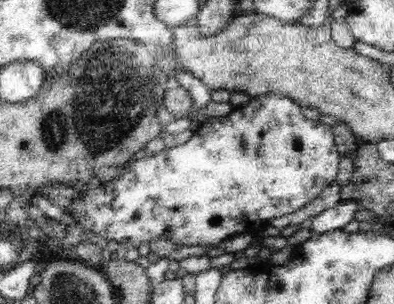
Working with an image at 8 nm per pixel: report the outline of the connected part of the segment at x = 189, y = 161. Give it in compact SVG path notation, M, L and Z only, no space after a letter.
M266 94L260 97L252 98L245 106L234 109L228 116L212 117L202 123L202 127L198 127L194 135L180 147L164 148L154 154L146 154L143 158L134 161L134 165L116 181L110 181L108 185L102 185L102 189L92 189L90 195L86 195L84 199L78 197L74 199L72 207L68 209L68 213L72 213L74 217L78 215L78 223L84 225L86 229L90 229L92 233L98 233L106 239L114 239L122 245L140 245L142 241L150 241L150 239L170 239L178 245L178 247L186 245L216 245L220 242L232 237L232 235L243 232L251 232L258 234L261 226L270 223L271 219L279 218L283 215L291 214L298 211L301 207L307 205L320 193L324 191L328 185L331 185L337 179L341 153L334 141L334 132L331 127L320 123L318 120L308 120L304 116L304 108L296 105L292 99L286 98L282 94Z

